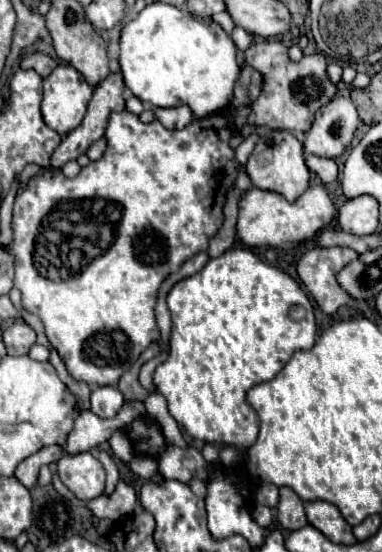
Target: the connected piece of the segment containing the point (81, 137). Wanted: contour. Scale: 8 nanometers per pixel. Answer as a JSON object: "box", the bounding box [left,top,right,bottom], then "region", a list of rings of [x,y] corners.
{"box":[51,73,125,169],"region":[[[111,73],[105,81],[101,81],[95,91],[93,91],[93,99],[89,101],[89,107],[87,107],[87,113],[81,121],[79,127],[75,127],[71,133],[67,133],[63,137],[63,141],[59,143],[59,147],[53,151],[51,155],[51,167],[53,169],[61,169],[67,161],[71,159],[77,159],[79,155],[87,153],[87,149],[91,147],[91,143],[95,143],[97,139],[101,139],[105,135],[105,127],[107,127],[107,119],[113,111],[123,111],[125,109],[125,99],[123,99],[123,89],[125,89],[125,83],[123,83],[123,77],[119,73]]]}

